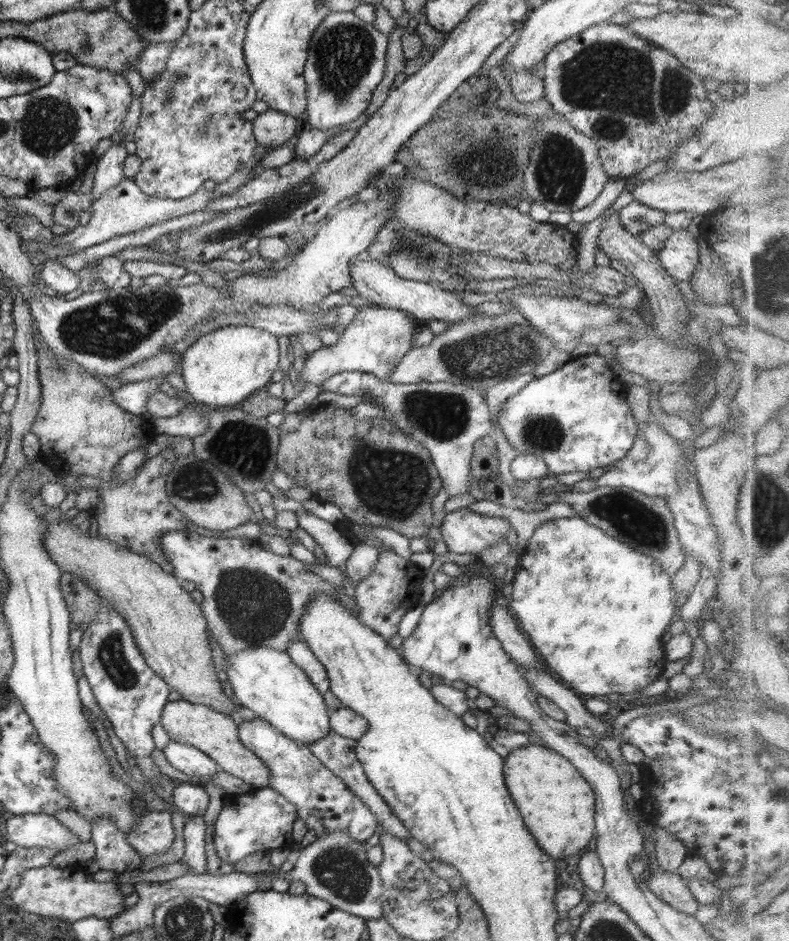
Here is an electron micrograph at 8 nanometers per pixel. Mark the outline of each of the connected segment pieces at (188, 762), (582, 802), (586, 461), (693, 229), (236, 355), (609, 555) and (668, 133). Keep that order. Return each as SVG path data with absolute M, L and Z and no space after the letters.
M170 739L166 747L162 749L166 760L180 772L188 776L210 776L216 774L219 764L207 754L194 748L192 745Z
M529 743L529 745L512 749L503 760L506 786L537 845L548 856L558 860L559 864L568 856L580 854L596 834L595 794L588 781L580 776L581 772L578 772L567 758L538 743Z
M592 353L571 358L550 374L534 377L522 390L507 399L498 413L498 424L519 453L541 456L550 474L565 472L589 472L600 466L608 466L624 458L633 447L638 425L626 401L629 386L606 363L603 356Z
M696 215L693 217L693 221L688 228L682 230L676 230L670 234L670 237L664 242L664 247L656 252L662 266L667 270L670 276L673 276L676 280L685 280L689 282L692 278L692 272L698 268L698 242L696 238L699 236L699 226L702 222L703 215Z
M248 325L222 327L199 337L183 352L181 379L197 402L231 408L272 383L279 356L278 337L273 333Z
M578 516L554 519L543 522L529 537L528 546L523 551L522 558L518 560L515 568L516 574L512 583L512 599L506 602L510 612L516 616L520 629L529 636L530 643L536 651L540 652L542 660L560 676L560 681L580 696L603 697L616 692L616 694L630 694L640 691L648 684L654 682L663 674L667 664L664 653L662 636L668 631L669 625L681 615L682 610L676 606L677 594L672 589L671 576L664 572L660 563L651 556L638 552L636 548L606 534L601 528L586 522Z
M611 22L600 23L579 32L576 36L559 42L553 49L550 49L548 54L545 54L544 68L543 81L545 96L546 100L552 106L551 110L554 113L562 115L562 117L566 117L566 121L568 121L576 131L590 136L590 138L596 141L596 145L599 148L598 157L600 157L602 167L609 178L616 177L625 180L633 177L636 178L637 175L646 167L650 166L650 164L667 160L678 148L678 144L682 144L686 138L694 136L694 134L698 132L698 128L700 128L702 124L706 124L706 120L710 120L710 117L714 116L714 108L716 108L716 106L707 98L708 92L704 87L705 78L696 74L693 70L686 68L667 50L636 36L633 32L630 32L627 25L624 24L614 24Z

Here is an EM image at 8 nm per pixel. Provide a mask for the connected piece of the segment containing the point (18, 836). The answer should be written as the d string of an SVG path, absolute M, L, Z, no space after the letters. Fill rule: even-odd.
M49 814L10 816L6 820L6 834L6 838L15 842L17 846L46 847L51 848L52 852L56 849L59 853L80 842L56 816Z

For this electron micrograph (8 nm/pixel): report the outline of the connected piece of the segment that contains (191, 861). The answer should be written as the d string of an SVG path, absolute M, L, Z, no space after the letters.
M187 816L184 823L184 844L185 844L185 863L192 867L193 873L197 875L206 873L207 857L206 857L206 822L203 816Z

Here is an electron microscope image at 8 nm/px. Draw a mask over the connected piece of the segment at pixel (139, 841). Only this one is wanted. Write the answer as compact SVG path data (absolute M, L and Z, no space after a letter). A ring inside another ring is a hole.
M146 811L125 835L128 844L142 857L162 856L174 842L171 811Z

